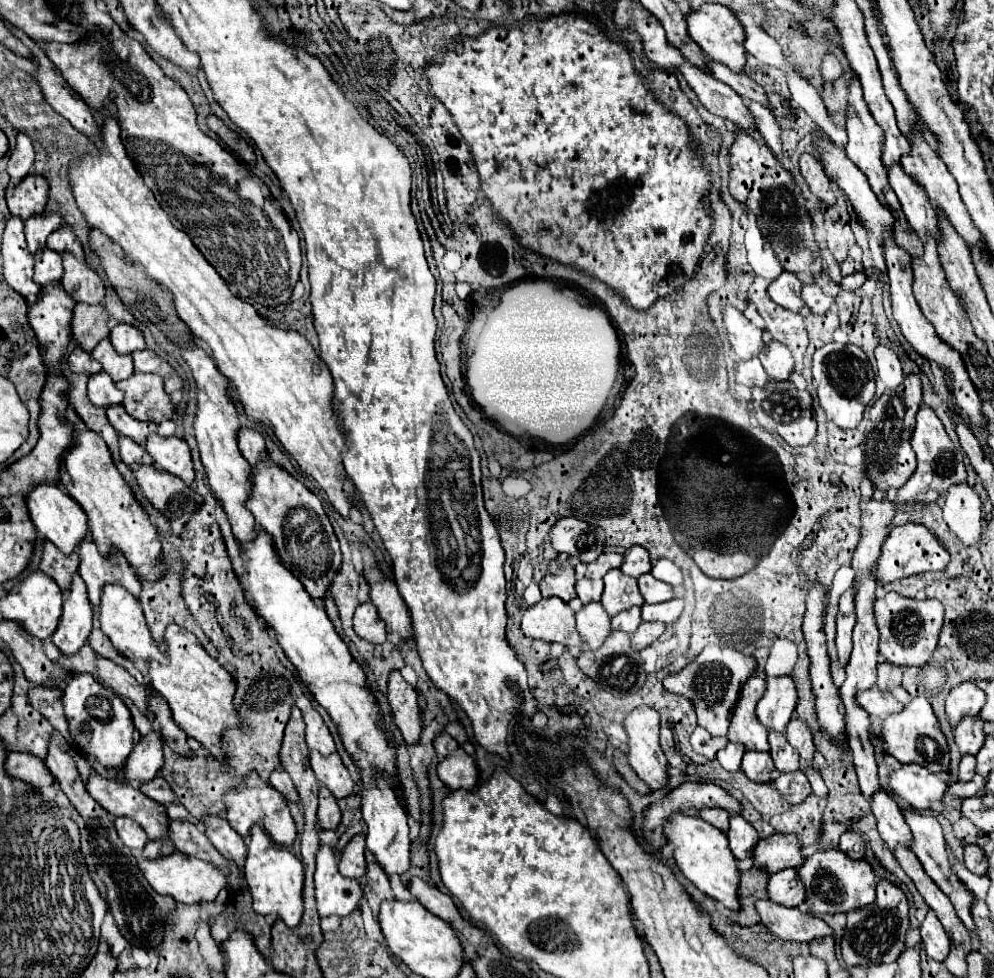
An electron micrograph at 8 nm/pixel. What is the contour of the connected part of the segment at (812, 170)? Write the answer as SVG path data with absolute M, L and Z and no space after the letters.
M803 153L799 159L799 167L801 167L801 175L807 181L813 195L817 195L823 203L833 205L835 193L831 189L831 181L823 175L823 167L819 167L819 161L811 153Z

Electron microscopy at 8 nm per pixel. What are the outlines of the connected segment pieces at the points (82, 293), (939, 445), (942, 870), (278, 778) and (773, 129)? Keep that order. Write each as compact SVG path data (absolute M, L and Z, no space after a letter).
M63 255L63 289L71 295L75 303L103 305L105 285L97 273L93 273L85 263L79 263L73 255Z
M921 407L917 411L917 425L915 425L915 431L913 431L913 437L911 437L911 447L917 455L917 469L911 475L911 479L897 491L897 497L893 501L895 505L911 505L911 503L919 501L919 495L925 495L929 491L935 491L935 493L941 495L941 493L947 493L951 485L959 485L959 483L967 481L963 451L955 449L953 441L945 433L943 423L933 413L933 409Z
M903 809L903 815L905 815L905 821L913 833L913 853L917 855L917 859L921 861L925 873L933 879L933 883L951 899L959 919L965 923L965 927L971 931L971 933L977 933L977 927L973 923L973 917L971 917L971 893L965 889L965 885L957 879L957 875L953 873L951 869L951 863L949 863L949 855L945 851L945 839L943 839L943 833L941 833L941 825L939 821L933 817L933 815L921 815L921 813L915 813L915 811L907 811Z
M275 769L269 777L269 783L287 799L287 801L299 801L299 795L297 791L293 789L293 781L289 779L289 775L283 771L283 769Z
M749 103L747 109L751 111L753 119L755 119L755 127L761 133L761 137L765 139L767 147L773 151L775 157L783 157L781 151L781 127L773 115L773 111L761 103Z

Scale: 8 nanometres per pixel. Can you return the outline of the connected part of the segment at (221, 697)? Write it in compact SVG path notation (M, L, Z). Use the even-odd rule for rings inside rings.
M171 623L165 629L165 657L169 659L167 665L159 661L147 661L151 685L171 707L173 721L193 739L197 739L205 749L209 749L219 761L223 761L221 751L221 733L225 727L235 727L237 717L233 709L233 693L235 683L233 677L215 661L211 659L197 637L179 625Z

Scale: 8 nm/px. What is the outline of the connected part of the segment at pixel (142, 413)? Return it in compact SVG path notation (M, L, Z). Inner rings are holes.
M133 373L129 379L119 381L117 387L123 391L123 407L133 419L157 425L171 419L175 407L171 405L159 375Z

